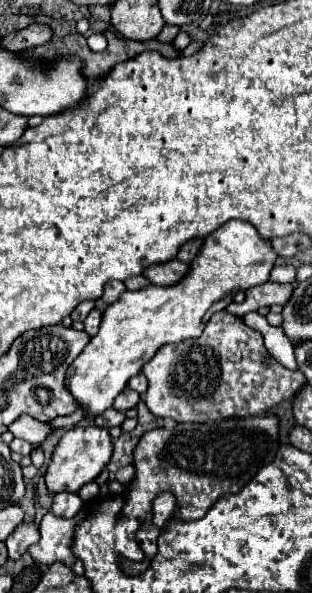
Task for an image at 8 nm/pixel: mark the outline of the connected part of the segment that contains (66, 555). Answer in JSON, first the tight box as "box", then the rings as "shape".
{"box":[28,507,88,567],"shape":[[[82,507],[80,513],[72,519],[54,517],[46,513],[40,523],[40,541],[28,549],[32,559],[40,565],[52,565],[56,561],[66,563],[68,567],[74,565],[76,557],[72,551],[74,543],[74,529],[88,517],[88,509]]]}

